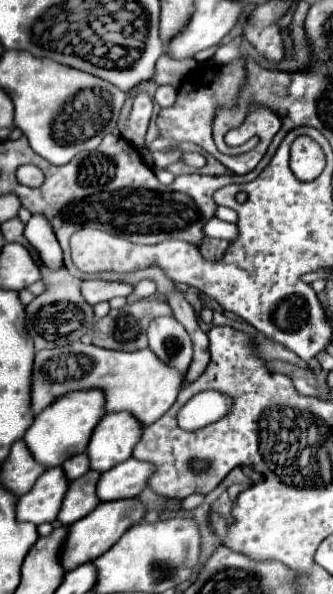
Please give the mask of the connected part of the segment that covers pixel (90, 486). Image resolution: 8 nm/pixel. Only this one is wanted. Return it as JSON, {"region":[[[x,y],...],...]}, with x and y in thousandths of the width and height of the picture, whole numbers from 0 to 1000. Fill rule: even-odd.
{"region":[[[264,793],[258,800],[246,800],[246,806],[228,806],[222,813],[210,813],[180,864],[168,870],[168,877],[192,887],[216,884],[222,877],[258,870],[270,860],[282,860],[282,854],[300,847],[288,837],[288,810],[294,810],[300,796],[288,793]]]}

